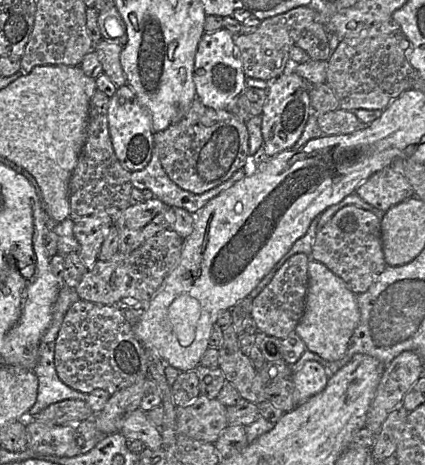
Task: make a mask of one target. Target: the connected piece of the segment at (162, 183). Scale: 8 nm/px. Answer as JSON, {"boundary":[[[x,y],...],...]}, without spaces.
{"boundary":[[[154,147],[147,166],[131,172],[131,184],[139,190],[149,189],[154,197],[170,207],[180,207],[191,214],[197,213],[212,198],[231,188],[245,177],[243,168],[219,186],[202,194],[194,194],[177,186],[167,175],[159,159],[158,150]]]}

